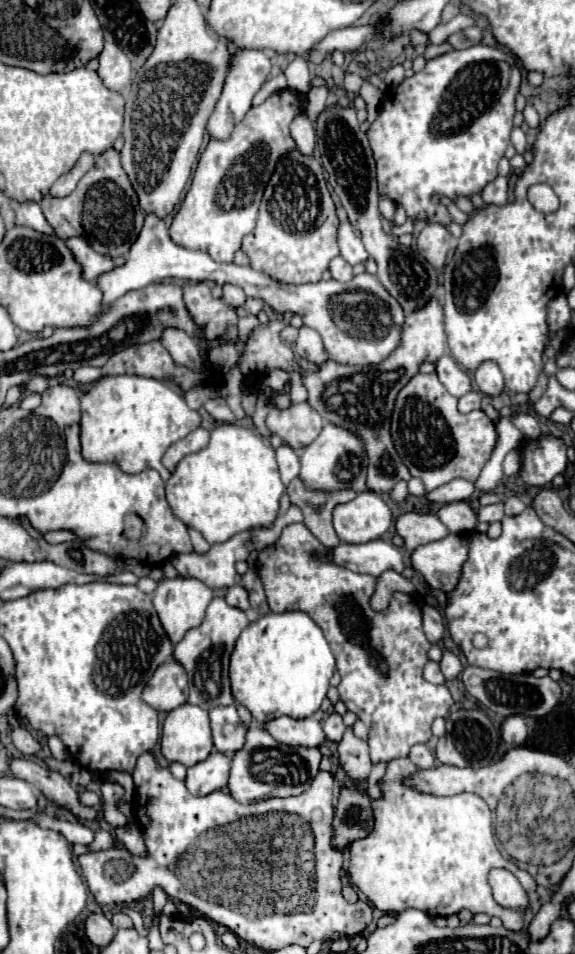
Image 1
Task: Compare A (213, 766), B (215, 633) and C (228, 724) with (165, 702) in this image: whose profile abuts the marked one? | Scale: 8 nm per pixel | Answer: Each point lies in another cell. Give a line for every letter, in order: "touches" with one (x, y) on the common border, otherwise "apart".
A: apart
B: touches (186, 676)
C: apart

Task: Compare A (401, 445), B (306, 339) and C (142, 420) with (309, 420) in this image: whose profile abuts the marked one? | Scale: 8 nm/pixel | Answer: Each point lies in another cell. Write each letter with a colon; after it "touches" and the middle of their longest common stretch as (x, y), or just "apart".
A: apart
B: apart
C: apart

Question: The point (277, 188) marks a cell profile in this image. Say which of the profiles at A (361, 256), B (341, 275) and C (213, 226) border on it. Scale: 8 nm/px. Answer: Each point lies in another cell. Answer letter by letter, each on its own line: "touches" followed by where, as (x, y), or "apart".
A: touches (337, 237)
B: touches (331, 259)
C: touches (263, 194)

